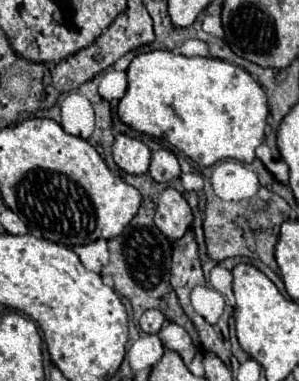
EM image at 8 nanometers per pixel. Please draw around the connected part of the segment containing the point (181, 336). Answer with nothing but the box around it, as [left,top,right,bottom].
[158,323,196,365]

